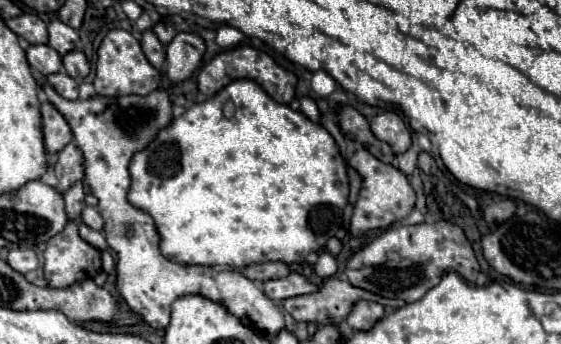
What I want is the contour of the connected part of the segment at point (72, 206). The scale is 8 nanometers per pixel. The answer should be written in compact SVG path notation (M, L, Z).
M79 181L75 183L75 187L69 187L65 193L65 209L71 219L77 219L83 207L85 207L85 185L83 181Z

